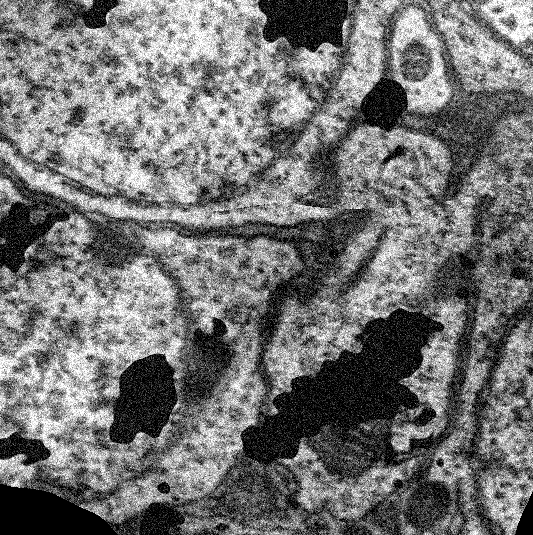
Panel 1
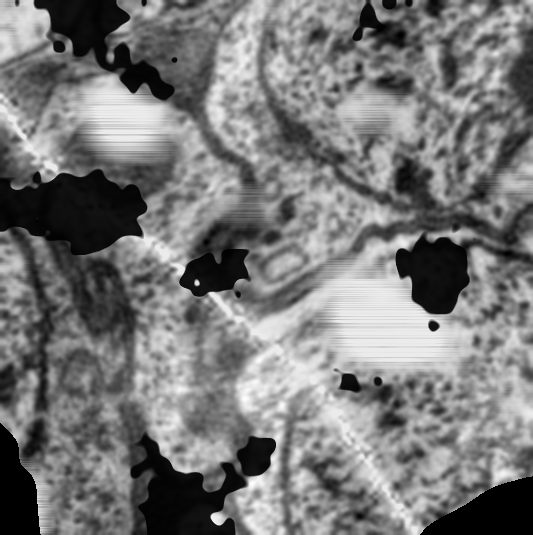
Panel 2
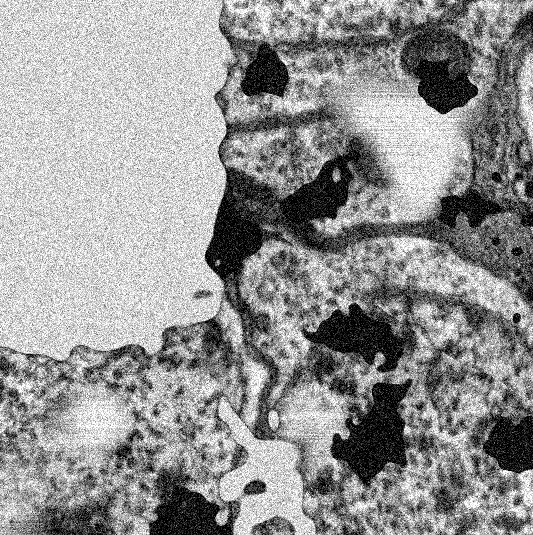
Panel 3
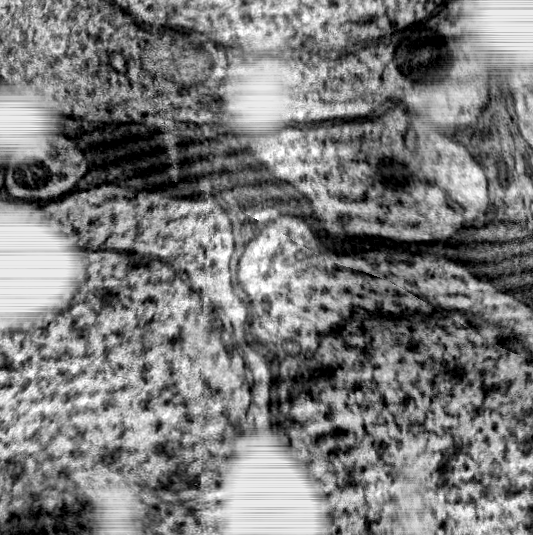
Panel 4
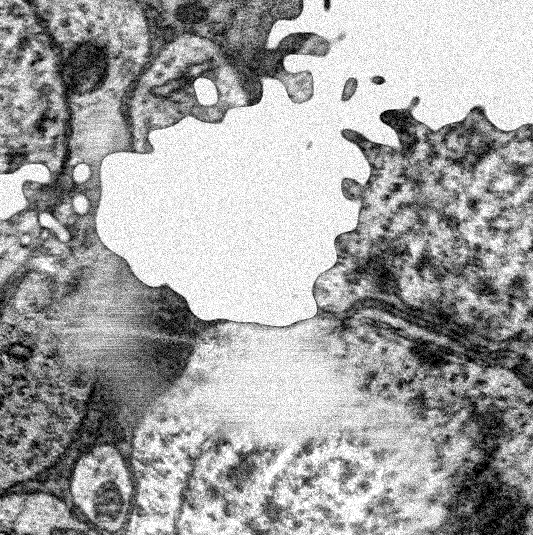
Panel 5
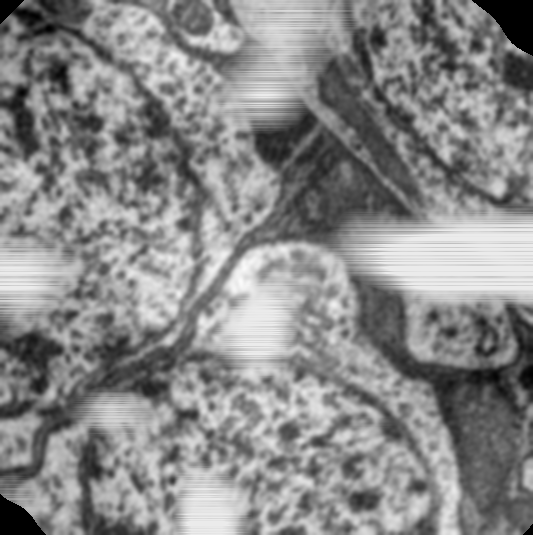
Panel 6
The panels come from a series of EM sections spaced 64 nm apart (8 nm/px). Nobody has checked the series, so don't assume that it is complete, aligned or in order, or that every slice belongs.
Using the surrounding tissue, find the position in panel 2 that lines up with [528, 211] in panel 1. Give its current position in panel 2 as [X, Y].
[92, 456]

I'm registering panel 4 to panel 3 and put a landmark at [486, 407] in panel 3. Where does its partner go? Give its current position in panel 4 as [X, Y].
[479, 397]

